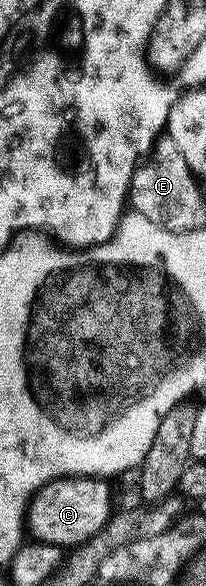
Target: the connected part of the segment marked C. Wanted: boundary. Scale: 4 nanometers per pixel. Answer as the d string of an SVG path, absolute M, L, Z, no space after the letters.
M79 475L65 479L54 479L41 487L30 501L28 512L28 531L39 543L55 543L64 549L73 549L80 543L86 543L93 535L100 533L100 529L109 521L112 508L110 508L110 487L105 478L92 475Z

